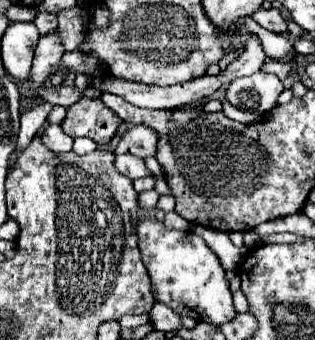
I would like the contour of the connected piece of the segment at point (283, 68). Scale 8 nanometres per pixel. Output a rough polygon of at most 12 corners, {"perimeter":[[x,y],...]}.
{"perimeter":[[264,62],[261,70],[284,80],[292,69],[291,63]]}

